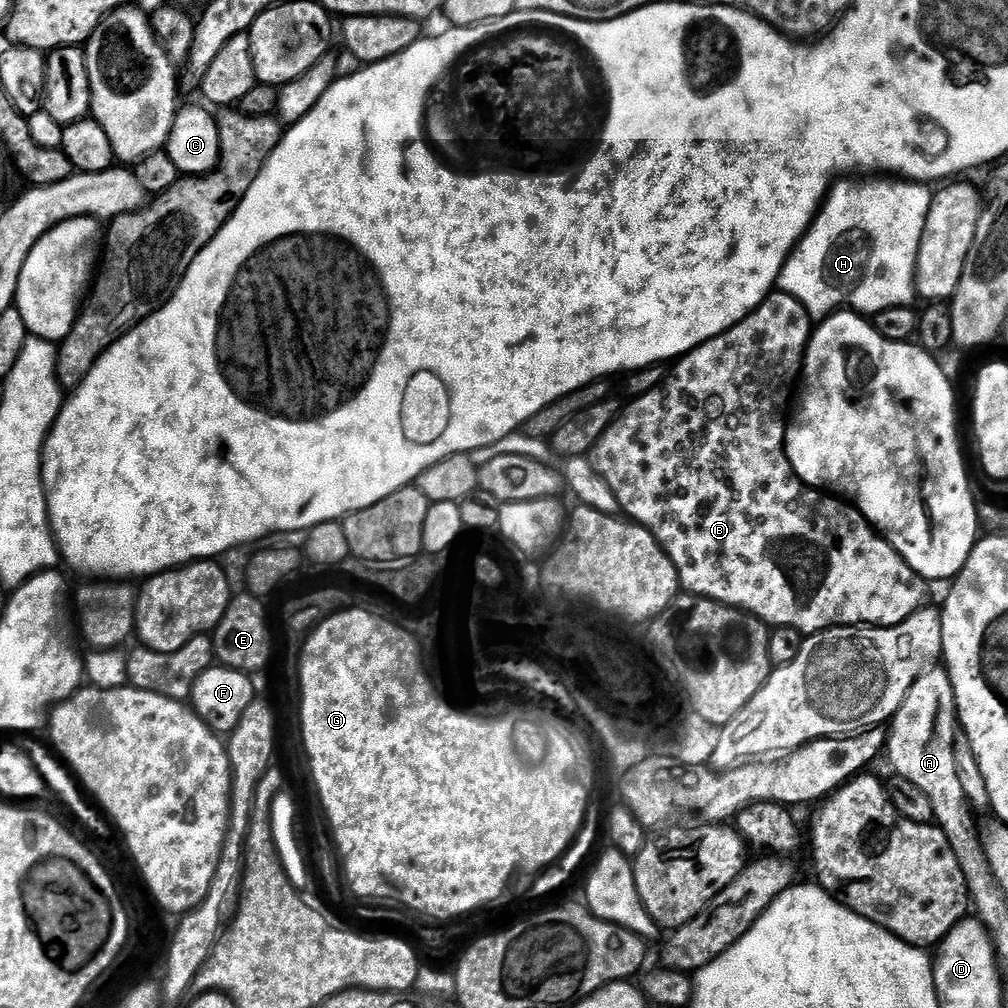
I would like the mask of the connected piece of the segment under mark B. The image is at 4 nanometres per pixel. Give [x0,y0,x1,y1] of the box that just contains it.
[590,290,926,634]

